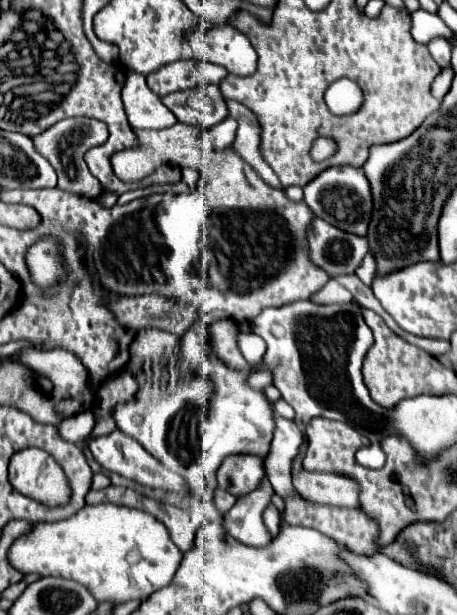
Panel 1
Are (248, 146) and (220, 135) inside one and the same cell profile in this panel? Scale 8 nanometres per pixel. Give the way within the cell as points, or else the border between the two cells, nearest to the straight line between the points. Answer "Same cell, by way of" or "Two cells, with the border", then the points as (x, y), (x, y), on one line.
Two cells, with the border (228, 150), (229, 146), (234, 142), (237, 131), (237, 123), (232, 119), (232, 117), (229, 116)

